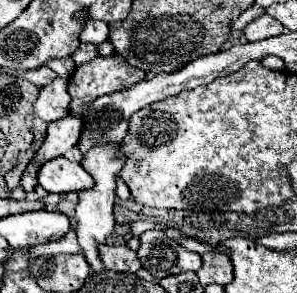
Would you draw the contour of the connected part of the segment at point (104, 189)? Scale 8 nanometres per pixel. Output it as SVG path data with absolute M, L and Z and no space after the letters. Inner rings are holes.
M119 145L93 147L81 159L81 165L95 179L95 187L79 193L77 215L75 215L75 219L77 219L75 233L77 233L77 241L79 241L81 249L83 249L83 255L85 255L87 263L89 263L89 267L91 267L91 273L97 275L97 273L103 273L103 269L105 269L105 265L103 265L103 261L99 257L99 247L97 245L103 245L107 241L107 237L111 237L113 231L115 231L115 227L117 227L117 221L115 221L115 215L113 215L113 201L115 201L115 181L117 181L117 173L123 167L123 157L119 155Z

